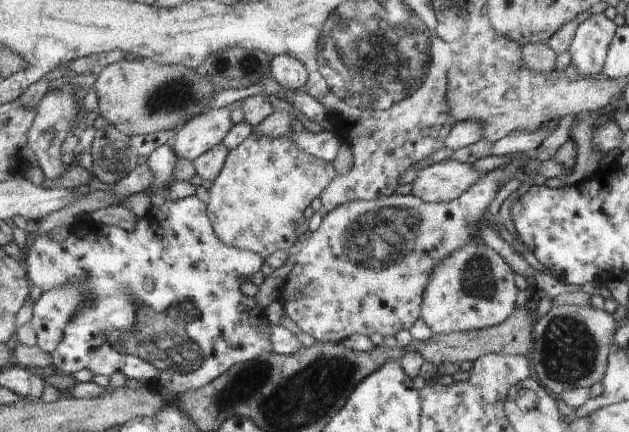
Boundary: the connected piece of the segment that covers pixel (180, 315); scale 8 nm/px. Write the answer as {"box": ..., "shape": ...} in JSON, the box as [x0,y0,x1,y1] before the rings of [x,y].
{"box":[23,145,274,396],"shape":[[[168,145],[162,146],[162,148],[159,148],[154,154],[148,157],[146,164],[154,172],[154,184],[150,186],[153,204],[151,213],[148,216],[137,216],[138,220],[136,220],[136,226],[132,231],[116,225],[94,223],[90,220],[91,233],[88,234],[86,228],[80,228],[82,230],[80,236],[76,232],[76,236],[67,238],[62,243],[54,242],[42,235],[34,241],[28,252],[24,255],[23,263],[26,265],[30,282],[32,285],[38,286],[42,291],[48,292],[49,290],[54,290],[54,288],[60,288],[63,284],[82,284],[82,286],[88,286],[88,290],[92,292],[92,294],[88,294],[88,290],[86,290],[86,296],[90,298],[90,304],[88,306],[82,306],[76,312],[71,322],[68,322],[68,326],[66,326],[64,332],[64,340],[60,342],[56,352],[52,353],[52,364],[54,364],[58,371],[61,370],[64,374],[66,372],[66,374],[71,375],[74,372],[86,369],[93,375],[105,376],[111,376],[114,372],[123,372],[127,378],[140,380],[145,386],[152,382],[156,388],[167,388],[174,395],[178,396],[186,392],[192,392],[192,390],[198,390],[203,386],[208,386],[208,384],[214,382],[219,376],[228,372],[232,366],[243,362],[254,361],[255,358],[262,356],[262,354],[274,351],[274,348],[272,348],[272,328],[274,326],[266,317],[264,308],[256,302],[255,297],[248,297],[240,291],[241,284],[251,281],[256,274],[260,273],[260,270],[264,268],[265,260],[260,254],[256,254],[254,251],[238,250],[234,246],[224,244],[222,239],[216,236],[216,231],[208,214],[207,204],[204,204],[198,196],[184,197],[177,201],[171,201],[166,197],[168,194],[168,185],[166,184],[170,183],[171,185],[175,182],[172,175],[176,160],[178,160],[178,157],[175,150]]]}

